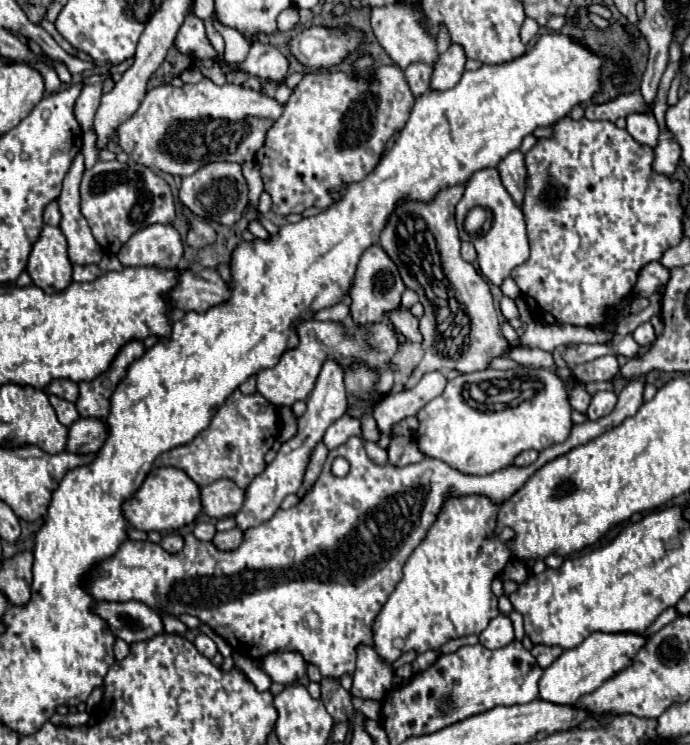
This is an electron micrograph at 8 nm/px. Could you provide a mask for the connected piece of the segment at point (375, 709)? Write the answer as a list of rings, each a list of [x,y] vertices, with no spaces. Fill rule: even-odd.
[[[352,696],[352,704],[354,708],[354,714],[362,713],[367,718],[372,720],[379,720],[381,703],[375,700],[357,698]]]

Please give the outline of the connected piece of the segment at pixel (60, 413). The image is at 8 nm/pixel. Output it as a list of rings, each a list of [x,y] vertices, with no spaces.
[[[48,394],[48,400],[52,404],[52,408],[56,410],[56,416],[58,420],[64,424],[64,426],[70,426],[74,420],[78,420],[78,412],[76,412],[76,406],[68,400],[62,400],[54,394]]]

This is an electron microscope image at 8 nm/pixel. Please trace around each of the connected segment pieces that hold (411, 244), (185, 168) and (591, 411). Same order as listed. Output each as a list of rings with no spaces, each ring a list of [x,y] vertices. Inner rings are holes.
[[[464,184],[440,190],[430,202],[404,198],[396,204],[384,230],[380,244],[400,268],[404,284],[418,292],[424,306],[420,330],[424,336],[424,358],[406,382],[412,388],[426,372],[456,368],[460,372],[484,370],[488,362],[506,350],[510,344],[498,328],[496,308],[492,304],[490,286],[474,270],[474,266],[460,256],[460,238],[454,222],[456,204],[464,196]]]
[[[202,78],[198,84],[184,84],[184,88],[160,86],[146,92],[146,98],[142,100],[136,114],[130,116],[124,124],[120,124],[118,144],[138,164],[144,164],[148,168],[156,166],[158,170],[166,174],[184,178],[208,162],[226,160],[226,162],[244,164],[248,160],[254,160],[256,152],[264,146],[268,130],[282,116],[282,112],[284,112],[284,104],[280,104],[272,96],[266,96],[262,92],[256,92],[238,84],[216,86],[210,78]]]
[[[596,392],[592,396],[588,410],[586,410],[586,416],[592,422],[600,420],[600,418],[608,416],[614,410],[614,406],[616,406],[616,394],[614,392]]]

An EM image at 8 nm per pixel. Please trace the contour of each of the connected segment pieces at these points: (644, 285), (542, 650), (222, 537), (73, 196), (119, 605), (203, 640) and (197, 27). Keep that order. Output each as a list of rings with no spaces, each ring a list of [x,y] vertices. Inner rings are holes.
[[[648,262],[638,274],[638,280],[636,280],[636,286],[634,286],[636,296],[650,298],[656,292],[658,286],[668,282],[668,272],[670,270],[664,268],[660,262]]]
[[[536,644],[536,646],[532,648],[532,654],[536,656],[536,660],[538,660],[538,664],[540,664],[542,668],[548,668],[548,666],[562,654],[562,648],[560,648],[560,646]]]
[[[232,528],[232,530],[226,530],[226,532],[218,532],[212,542],[220,550],[234,550],[242,544],[242,540],[244,540],[244,532],[240,528]]]
[[[78,154],[64,178],[62,194],[58,198],[62,222],[60,230],[64,232],[68,240],[68,258],[72,264],[98,264],[102,260],[102,250],[96,244],[96,238],[92,236],[88,222],[84,220],[80,212],[80,178],[84,174],[84,158]]]
[[[100,602],[96,614],[108,620],[112,632],[124,642],[148,640],[164,632],[160,624],[160,614],[140,602]]]
[[[198,634],[198,636],[196,636],[196,640],[194,640],[194,644],[196,644],[196,648],[198,648],[204,656],[208,656],[208,658],[212,658],[212,656],[218,652],[218,648],[216,648],[214,640],[212,640],[212,638],[208,638],[206,634]]]
[[[196,14],[186,16],[184,24],[180,26],[174,38],[174,48],[182,54],[188,54],[192,60],[216,60],[218,58],[212,42],[206,36],[204,20],[198,18]]]

